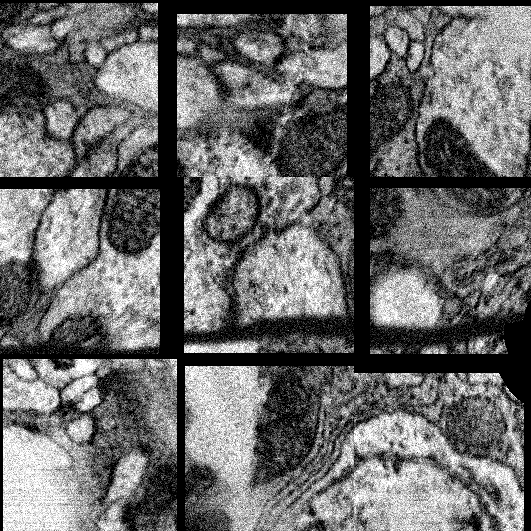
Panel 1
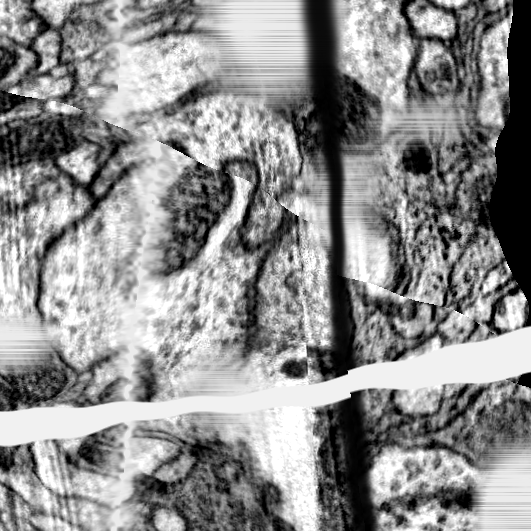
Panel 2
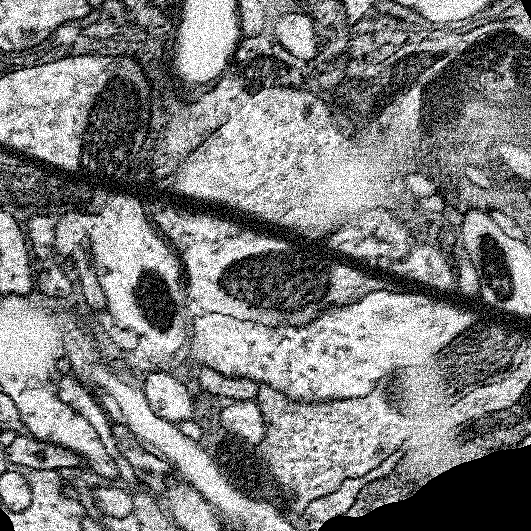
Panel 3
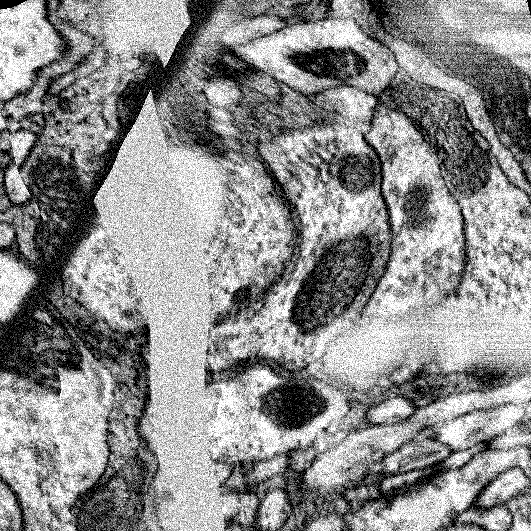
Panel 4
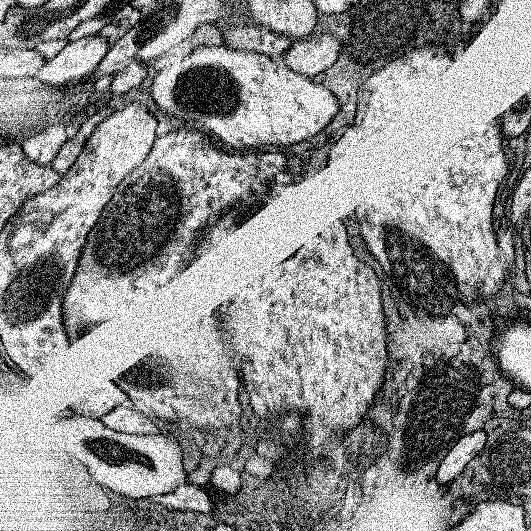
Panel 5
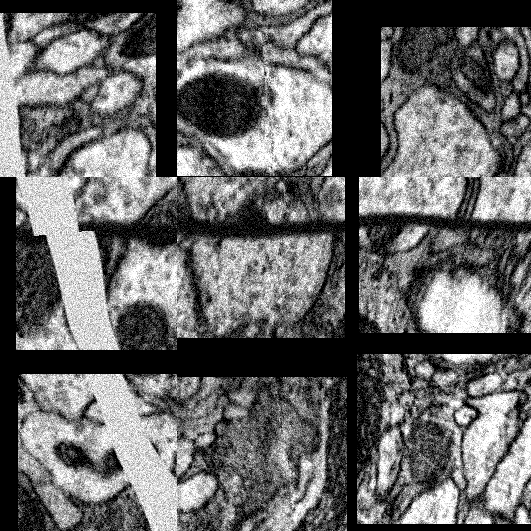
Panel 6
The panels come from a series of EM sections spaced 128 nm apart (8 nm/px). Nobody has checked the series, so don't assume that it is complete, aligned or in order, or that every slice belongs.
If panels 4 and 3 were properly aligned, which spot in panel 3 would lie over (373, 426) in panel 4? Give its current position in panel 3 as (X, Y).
(146, 375)

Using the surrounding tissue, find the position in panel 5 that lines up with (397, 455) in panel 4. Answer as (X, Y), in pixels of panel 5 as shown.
(120, 38)

